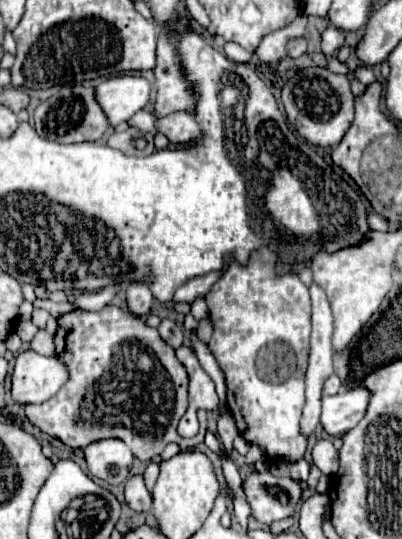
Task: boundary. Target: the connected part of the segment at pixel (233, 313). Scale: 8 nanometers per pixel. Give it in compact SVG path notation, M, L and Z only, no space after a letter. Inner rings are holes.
M262 248L258 252L252 254L250 258L250 264L248 266L242 266L238 262L232 262L230 268L222 274L222 278L212 286L212 290L208 292L206 296L206 302L208 302L208 310L210 310L210 318L212 318L212 324L214 324L214 336L212 340L208 342L208 348L212 352L212 356L216 358L216 362L220 364L224 376L226 376L226 386L228 386L228 410L238 426L238 432L244 436L244 440L248 444L256 444L262 448L264 456L268 460L288 460L288 462L298 462L304 458L304 452L306 452L306 446L308 446L308 436L304 436L300 432L300 414L302 414L302 406L304 406L304 372L306 372L306 364L308 364L308 350L310 350L310 294L308 294L308 288L300 282L300 278L296 274L284 274L280 278L274 276L274 266L276 266L276 256L268 250L268 248ZM282 336L290 336L290 344L292 350L296 350L296 370L292 370L292 376L284 378L284 382L264 382L260 378L260 374L256 374L256 350L260 350L260 346L264 346L264 342L272 342L272 338L280 338L282 342Z

